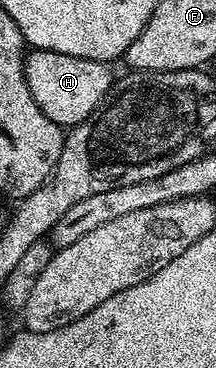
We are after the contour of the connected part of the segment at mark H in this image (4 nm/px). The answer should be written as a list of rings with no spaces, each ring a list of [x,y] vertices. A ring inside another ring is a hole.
[[[33,49],[24,59],[24,75],[30,88],[30,96],[62,128],[77,126],[82,120],[98,108],[98,104],[112,87],[114,74],[111,74],[109,63],[91,62],[78,56],[66,56],[49,50]]]

